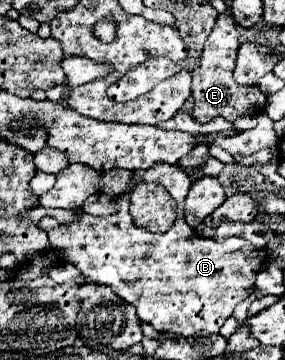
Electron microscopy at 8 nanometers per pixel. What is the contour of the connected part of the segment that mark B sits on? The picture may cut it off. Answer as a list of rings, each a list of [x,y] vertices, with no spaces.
[[[154,165],[148,171],[134,171],[134,177],[147,183],[164,185],[176,199],[180,217],[172,231],[154,235],[140,229],[130,219],[130,194],[116,199],[116,213],[110,217],[82,217],[70,225],[60,225],[52,217],[44,217],[38,225],[48,233],[52,245],[60,245],[68,253],[70,263],[92,283],[108,285],[112,291],[136,307],[138,317],[150,323],[156,331],[190,337],[198,331],[218,333],[234,307],[244,301],[252,289],[256,273],[268,259],[268,247],[254,247],[242,237],[232,237],[224,243],[200,239],[184,221],[184,199],[192,179],[176,165]]]

